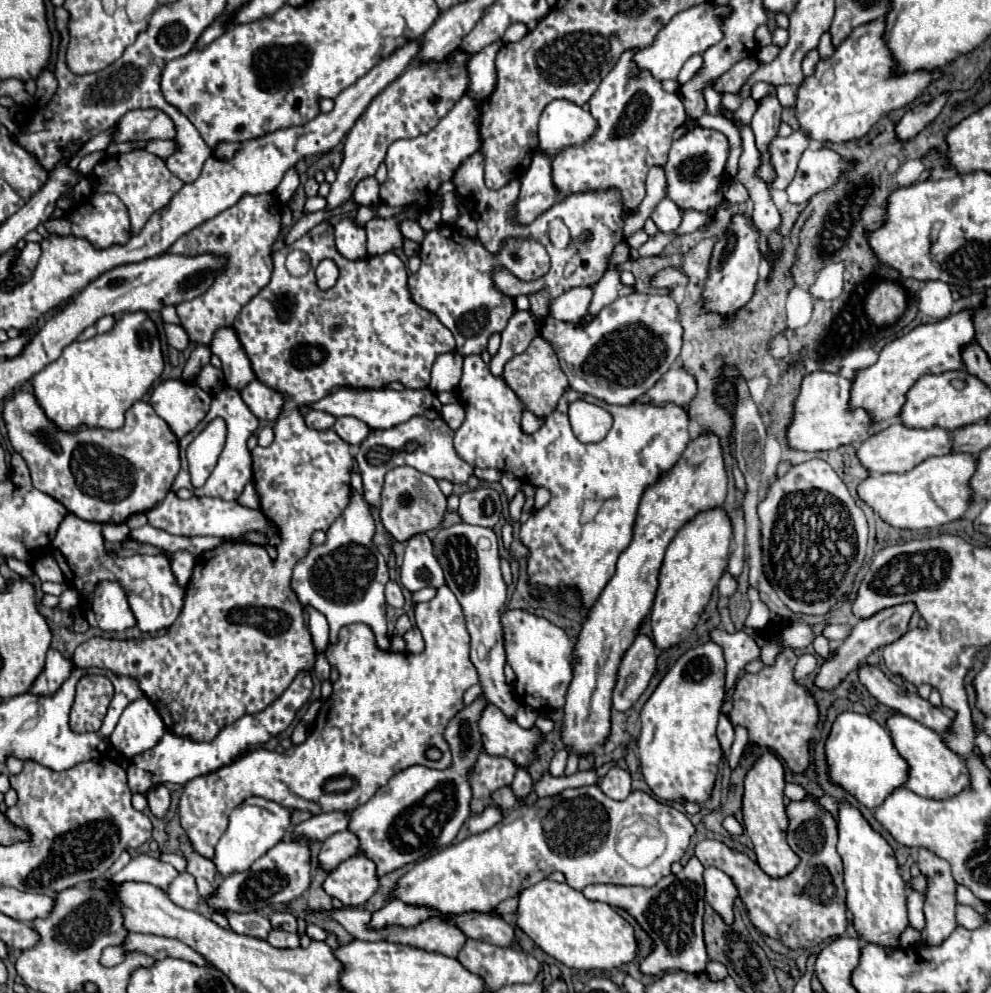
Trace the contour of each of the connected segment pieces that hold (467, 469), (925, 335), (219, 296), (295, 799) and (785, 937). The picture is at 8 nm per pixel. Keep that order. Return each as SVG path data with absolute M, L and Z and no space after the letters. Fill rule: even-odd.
M414 416L408 422L394 426L390 430L372 430L370 436L360 444L356 462L364 482L364 500L378 508L380 492L384 484L384 476L390 468L396 466L412 466L422 474L428 474L436 480L450 480L454 484L466 484L472 476L472 466L466 464L454 450L452 444L454 432L444 420L426 420L422 416Z
M974 308L950 314L944 320L916 326L902 338L886 344L876 364L858 372L852 384L852 408L864 408L870 412L874 424L898 416L902 404L906 404L906 392L926 374L940 374L948 370L960 370L964 366L962 350L974 342Z
M272 194L244 196L240 202L224 212L220 212L220 222L204 222L198 228L190 230L178 238L168 252L172 254L202 254L214 252L228 256L226 272L216 278L212 288L202 296L182 302L176 306L176 312L182 320L182 328L188 338L196 344L210 344L218 328L230 328L244 304L250 302L268 282L272 274L272 248L282 234L282 208Z
M448 586L438 588L436 596L430 602L416 604L414 614L416 626L425 643L424 652L420 654L382 652L376 646L374 632L368 624L348 624L340 630L338 644L326 648L326 658L338 668L340 676L334 682L332 696L322 702L314 728L302 744L296 744L282 754L266 748L252 750L244 756L238 756L234 762L218 768L216 772L198 776L184 786L184 792L180 796L180 824L200 856L214 860L214 848L228 828L230 812L250 796L262 796L290 810L308 810L312 814L332 810L356 810L358 806L366 804L378 792L378 788L386 786L396 772L412 764L424 764L430 768L446 768L450 764L450 750L442 738L442 732L448 720L458 710L462 710L462 694L470 686L478 684L478 672L468 656L470 636L462 616L462 606ZM430 748L438 748L442 752L442 758L430 760L426 756L426 750Z
M810 794L804 800L788 804L786 812L788 812L788 820L790 820L790 826L788 826L788 832L786 832L788 834L788 844L792 846L792 850L802 860L798 864L798 868L794 872L790 872L788 876L784 876L780 880L772 880L768 874L762 872L762 868L754 868L754 862L746 854L734 852L718 840L702 840L700 844L696 844L696 858L704 866L720 868L728 876L732 876L734 884L740 890L740 898L744 900L744 904L748 908L748 916L752 920L752 924L762 934L780 940L788 948L812 948L812 946L818 946L820 942L824 942L828 938L842 936L844 930L846 930L846 888L844 888L844 880L842 880L842 860L836 852L838 822Z

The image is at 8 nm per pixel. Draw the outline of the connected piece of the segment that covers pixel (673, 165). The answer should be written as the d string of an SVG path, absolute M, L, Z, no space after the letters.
M700 126L688 130L680 140L674 140L668 154L668 162L664 164L668 198L674 204L678 204L680 210L704 212L708 208L716 208L724 200L722 186L728 150L730 150L728 138L722 132Z

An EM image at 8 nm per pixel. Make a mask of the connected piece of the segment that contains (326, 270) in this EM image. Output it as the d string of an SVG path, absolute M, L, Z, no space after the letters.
M322 260L316 268L316 278L320 288L332 288L338 280L338 266L332 260Z

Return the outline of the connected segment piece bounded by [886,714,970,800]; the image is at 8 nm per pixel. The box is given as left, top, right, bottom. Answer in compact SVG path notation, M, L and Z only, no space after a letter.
M894 714L888 718L886 728L892 734L896 750L902 754L902 758L908 760L910 766L910 780L906 782L906 788L916 792L918 796L932 798L932 800L946 800L950 796L956 796L958 792L970 788L970 770L966 768L966 760L952 752L944 738L926 728L924 724L904 716L904 714Z

